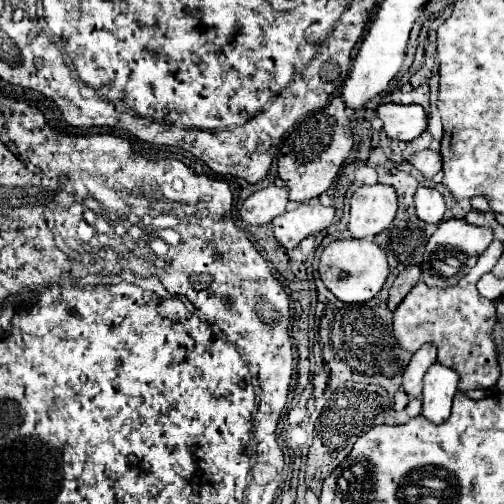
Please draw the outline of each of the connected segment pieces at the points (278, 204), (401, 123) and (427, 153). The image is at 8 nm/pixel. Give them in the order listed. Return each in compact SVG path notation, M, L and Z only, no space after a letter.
M270 184L264 190L254 192L248 200L244 200L240 216L246 224L270 224L276 216L286 212L288 204L288 188Z
M380 104L378 116L384 122L384 132L402 142L412 142L428 130L430 116L418 104Z
M424 150L424 152L418 152L414 156L408 158L426 178L434 178L436 172L440 172L440 154L438 152L432 152L432 150Z

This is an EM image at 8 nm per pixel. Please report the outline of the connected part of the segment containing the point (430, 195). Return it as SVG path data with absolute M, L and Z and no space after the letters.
M420 186L416 190L414 206L416 206L418 218L430 224L438 224L446 212L444 196L436 188L426 188L426 186Z

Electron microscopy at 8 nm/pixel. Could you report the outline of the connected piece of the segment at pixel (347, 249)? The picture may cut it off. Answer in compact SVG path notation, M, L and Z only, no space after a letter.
M340 238L330 242L322 256L320 256L320 266L318 266L320 278L324 286L342 302L348 304L362 304L366 300L372 300L384 286L390 266L386 260L384 250L372 242L372 240L362 240L362 238Z

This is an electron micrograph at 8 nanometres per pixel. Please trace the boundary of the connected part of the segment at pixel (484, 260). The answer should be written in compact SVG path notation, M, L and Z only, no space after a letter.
M494 240L480 256L478 264L462 276L458 284L448 288L430 288L428 284L418 282L394 312L394 336L400 346L416 352L426 342L436 344L438 362L460 372L460 390L488 390L500 376L496 352L492 352L492 340L488 340L488 328L492 328L492 320L496 320L496 306L476 290L478 278L494 268L500 254L502 242Z

